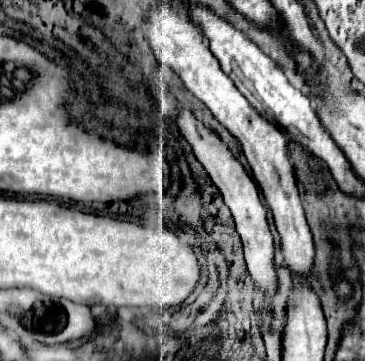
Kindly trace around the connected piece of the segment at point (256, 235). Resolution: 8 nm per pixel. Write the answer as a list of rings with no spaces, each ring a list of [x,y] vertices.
[[[180,112],[178,116],[178,126],[182,136],[188,140],[192,146],[198,162],[204,166],[212,182],[218,186],[224,204],[230,208],[232,218],[236,222],[236,232],[240,234],[244,242],[244,258],[248,264],[248,272],[254,280],[254,284],[264,292],[266,298],[272,298],[278,292],[278,274],[276,274],[276,264],[274,264],[274,238],[268,226],[268,214],[266,206],[260,200],[260,190],[254,182],[254,178],[246,172],[242,162],[234,156],[234,152],[228,148],[228,144],[222,142],[222,138],[212,132],[208,126],[204,126],[200,120],[192,116],[192,112]]]

